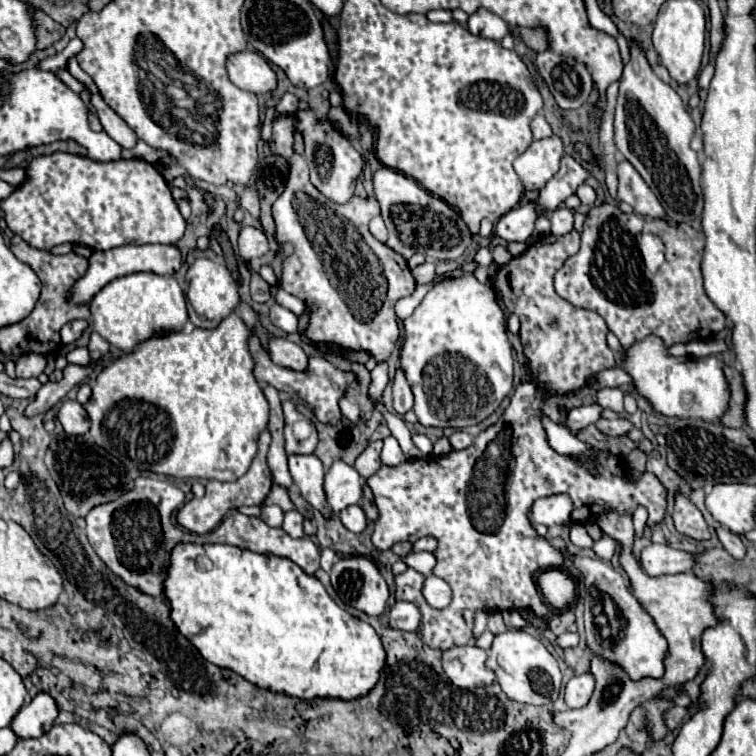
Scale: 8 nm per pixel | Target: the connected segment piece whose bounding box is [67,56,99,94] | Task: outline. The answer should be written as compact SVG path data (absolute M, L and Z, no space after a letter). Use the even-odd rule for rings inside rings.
M75 56L68 60L67 69L70 74L82 82L91 93L99 94L99 90L93 82L92 78L81 69Z

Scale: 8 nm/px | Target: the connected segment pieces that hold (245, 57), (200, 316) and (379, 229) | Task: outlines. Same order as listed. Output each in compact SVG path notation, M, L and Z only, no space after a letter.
M237 52L227 58L229 80L249 92L267 94L277 86L277 76L257 52Z
M197 258L189 270L187 270L187 308L189 308L189 320L197 328L213 330L219 326L221 320L225 320L235 306L239 304L239 292L237 282L231 278L229 270L209 258Z
M375 216L375 218L371 220L369 230L371 230L371 234L373 234L379 242L387 242L387 228L385 228L385 224L383 224L381 216Z

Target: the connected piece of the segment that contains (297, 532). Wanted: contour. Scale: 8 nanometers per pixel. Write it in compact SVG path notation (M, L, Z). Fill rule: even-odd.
M297 510L285 512L285 522L283 522L283 530L291 536L291 538L303 538L303 516Z

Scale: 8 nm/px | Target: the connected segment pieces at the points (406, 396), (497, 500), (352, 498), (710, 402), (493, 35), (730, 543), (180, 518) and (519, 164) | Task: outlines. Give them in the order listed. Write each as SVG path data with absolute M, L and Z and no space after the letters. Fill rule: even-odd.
M397 370L393 378L393 408L399 416L413 410L413 394L401 370Z
M577 230L565 236L549 234L541 242L531 244L521 256L511 258L495 274L493 288L501 296L505 310L517 314L521 320L519 336L527 368L531 370L531 376L515 388L495 434L493 426L489 426L471 444L473 452L469 446L445 456L407 460L397 468L381 466L367 480L379 510L371 536L375 548L391 548L397 542L415 542L423 536L435 536L439 540L433 574L443 578L453 590L453 600L447 608L435 610L425 602L421 592L425 576L417 570L407 568L405 576L395 576L395 598L399 594L405 596L405 600L417 602L423 614L419 636L431 648L447 650L451 646L469 644L469 626L473 626L473 614L477 610L531 608L537 616L557 616L555 610L543 604L535 576L539 570L563 566L563 560L543 556L543 548L535 548L533 552L521 550L523 516L527 516L537 498L569 494L577 510L587 508L587 518L571 518L579 524L595 522L593 516L605 512L633 516L639 506L649 512L649 528L661 524L665 518L667 490L655 474L645 472L643 478L631 480L623 458L593 446L587 448L585 462L561 458L561 454L549 446L545 428L541 426L541 406L547 394L571 396L583 388L589 378L617 362L615 354L605 344L609 332L605 320L591 310L569 304L553 290L553 274L569 256L577 254L577 250ZM589 464L601 466L601 476L589 474Z
M333 462L333 466L325 474L325 496L327 504L333 512L341 512L343 508L357 504L361 500L363 482L353 466L345 462Z
M647 336L625 352L621 366L633 376L637 392L643 394L659 414L721 422L725 410L729 410L729 382L723 372L723 360L717 356L673 358L667 354L661 338Z
M481 8L469 16L469 32L475 36L481 36L481 38L501 42L509 34L509 26L497 14Z
M723 526L717 528L715 532L719 536L719 542L725 546L725 550L729 550L729 554L733 558L743 558L745 556L745 546L743 546L743 542L741 542L741 538L737 534L733 534L731 530L727 530Z
M267 430L259 436L259 452L255 456L255 460L251 462L247 474L243 474L239 480L235 482L219 482L219 480L209 480L207 482L207 492L203 498L193 498L191 502L187 502L179 512L177 512L177 522L187 528L189 532L195 532L195 534L207 534L209 530L213 530L221 520L223 516L227 514L227 510L231 508L239 508L239 506L253 506L253 504L263 504L265 496L269 494L271 490L271 472L269 472L269 466L265 462L265 456L267 456Z
M559 136L533 140L531 146L515 160L515 172L527 192L539 192L559 170L563 142Z

